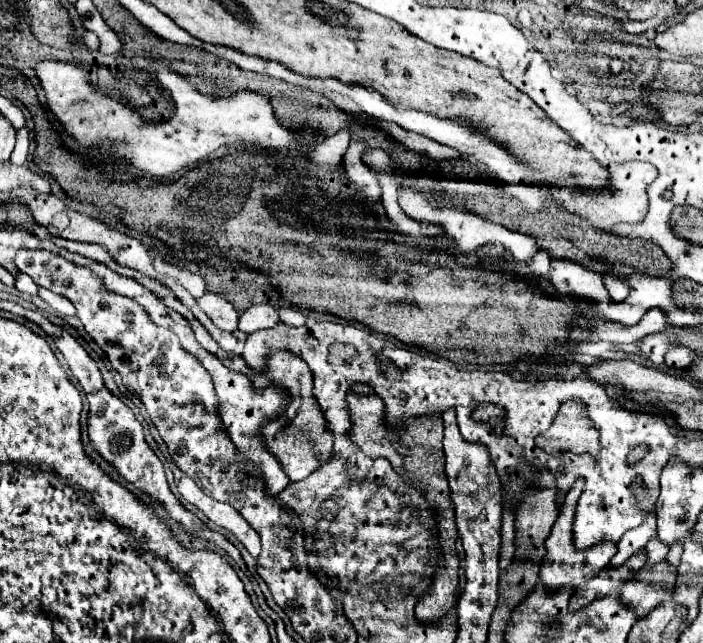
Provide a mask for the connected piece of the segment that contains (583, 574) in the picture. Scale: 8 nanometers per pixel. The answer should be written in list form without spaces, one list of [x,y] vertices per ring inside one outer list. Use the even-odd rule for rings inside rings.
[[[578,479],[574,483],[574,487],[568,491],[564,507],[558,515],[558,521],[554,523],[552,533],[546,539],[546,557],[540,567],[540,583],[544,585],[544,589],[548,593],[556,593],[566,587],[570,587],[574,593],[580,591],[580,587],[584,587],[584,581],[590,579],[590,575],[600,573],[610,563],[610,559],[616,555],[616,545],[612,545],[612,543],[602,543],[602,545],[586,549],[586,551],[576,551],[576,547],[572,543],[572,519],[574,519],[574,511],[576,511],[576,501],[584,489],[582,483],[584,483],[584,479]]]

